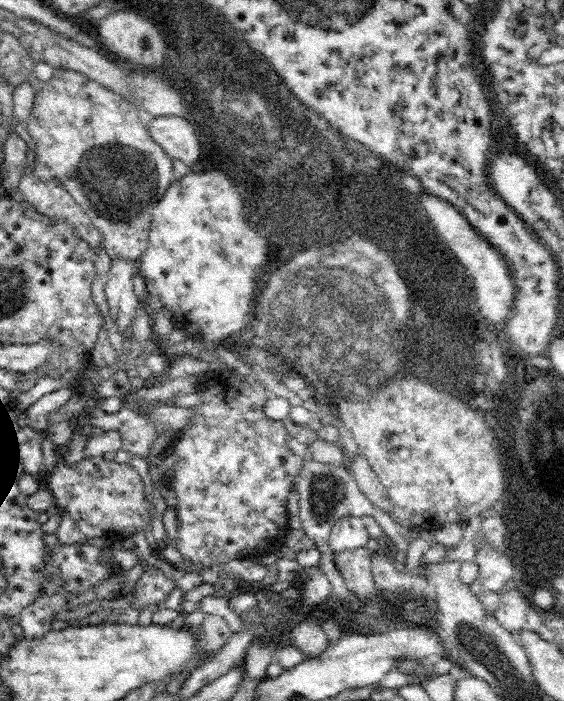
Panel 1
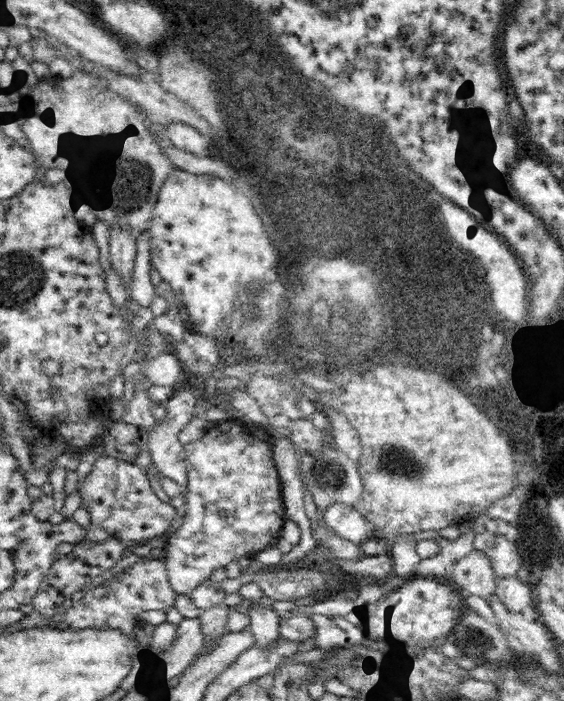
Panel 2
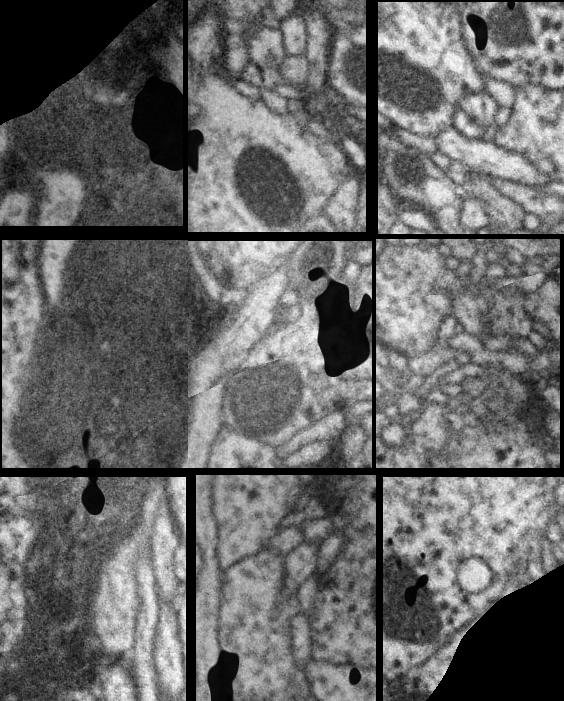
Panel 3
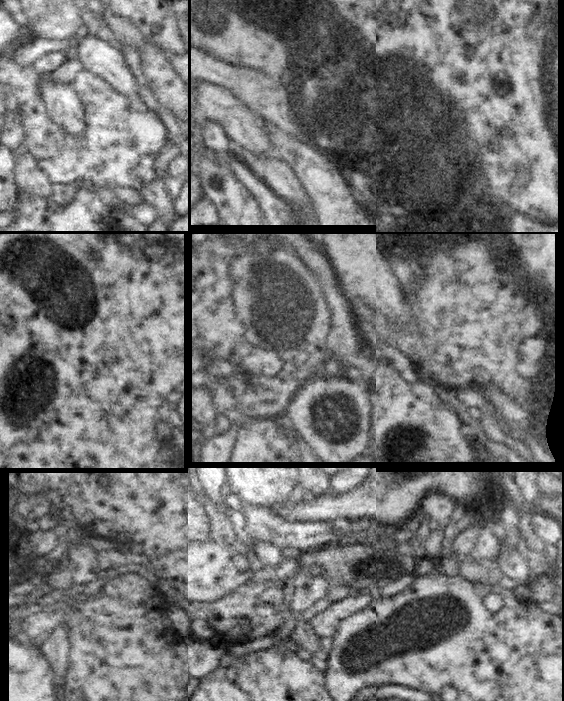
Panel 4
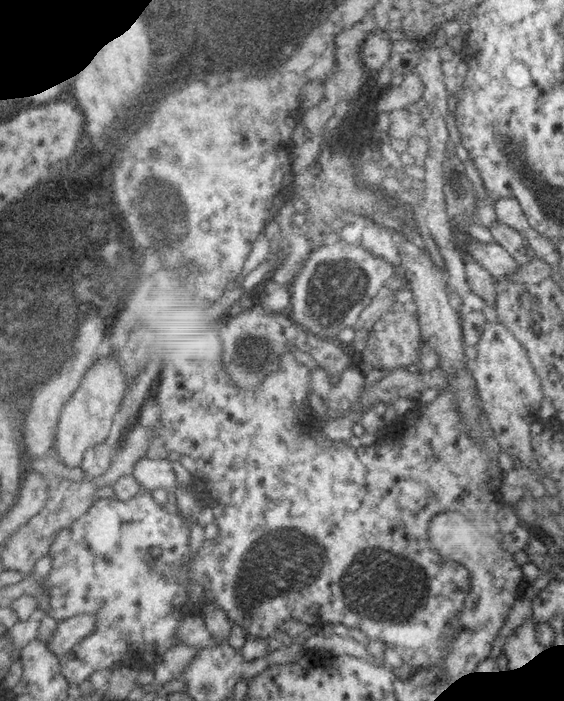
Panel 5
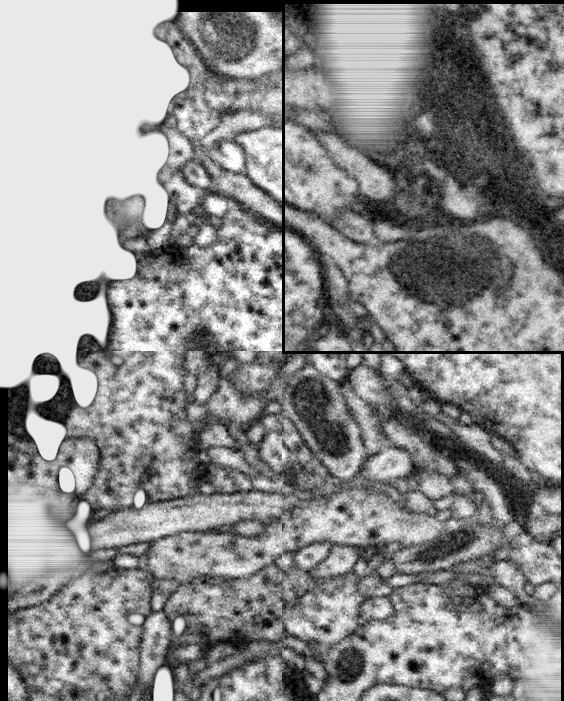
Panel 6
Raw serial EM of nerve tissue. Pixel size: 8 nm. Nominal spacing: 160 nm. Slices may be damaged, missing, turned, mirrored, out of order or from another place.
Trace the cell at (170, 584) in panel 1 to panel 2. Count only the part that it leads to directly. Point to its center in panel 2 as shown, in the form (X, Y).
(145, 587)

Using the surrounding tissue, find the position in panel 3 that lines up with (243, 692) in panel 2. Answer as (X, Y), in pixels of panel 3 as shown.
(562, 165)

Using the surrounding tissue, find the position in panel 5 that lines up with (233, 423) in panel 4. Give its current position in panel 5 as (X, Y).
(371, 384)

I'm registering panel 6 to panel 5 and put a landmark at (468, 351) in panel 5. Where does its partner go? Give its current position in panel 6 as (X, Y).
(246, 530)

